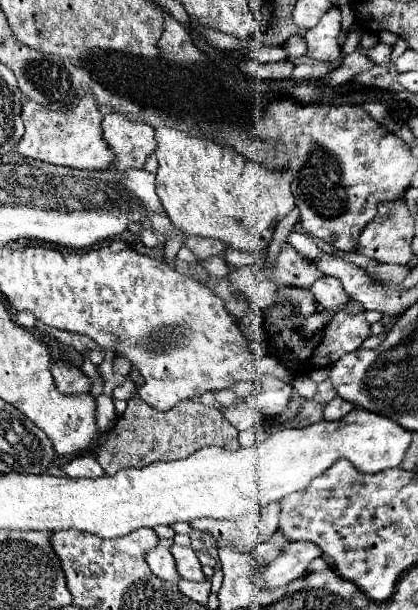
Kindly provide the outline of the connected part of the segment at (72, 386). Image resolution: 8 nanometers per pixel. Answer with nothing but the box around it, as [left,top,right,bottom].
[51,361,91,395]

